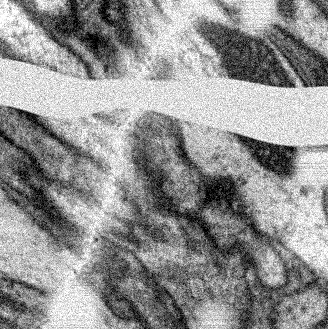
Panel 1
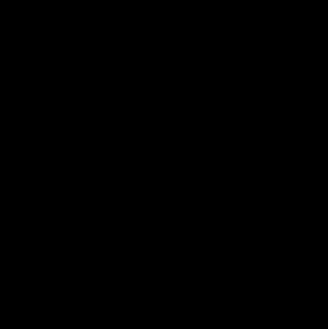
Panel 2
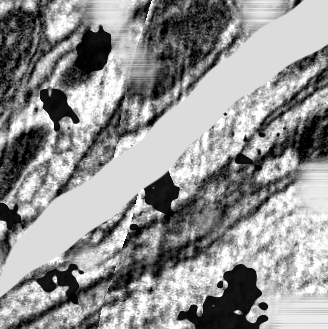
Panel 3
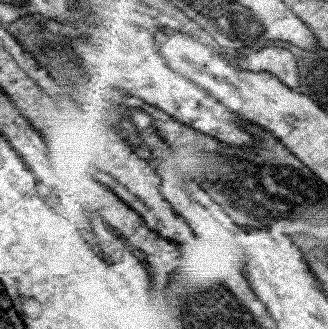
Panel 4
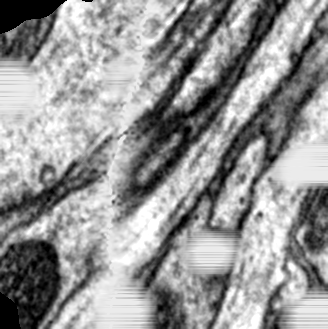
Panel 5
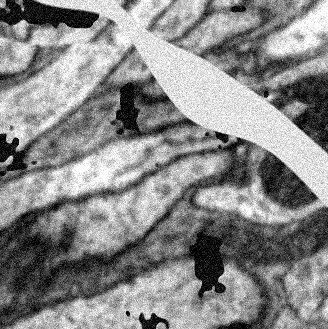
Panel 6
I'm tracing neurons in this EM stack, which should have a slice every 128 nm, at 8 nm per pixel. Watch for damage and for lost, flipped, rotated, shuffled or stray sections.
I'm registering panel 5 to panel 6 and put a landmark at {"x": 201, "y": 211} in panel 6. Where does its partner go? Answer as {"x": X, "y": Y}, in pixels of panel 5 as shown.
{"x": 96, "y": 187}

